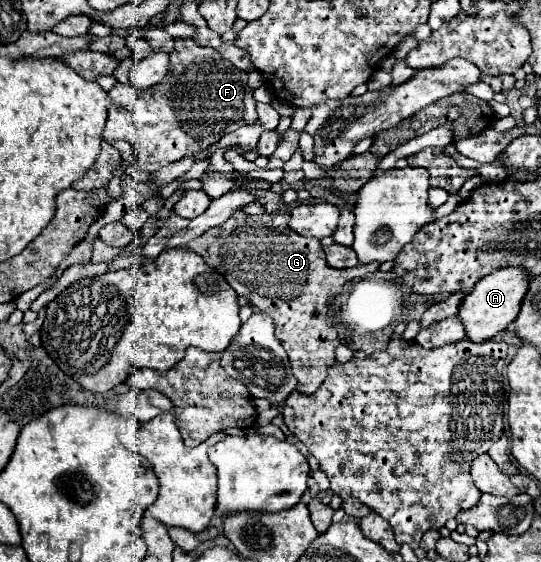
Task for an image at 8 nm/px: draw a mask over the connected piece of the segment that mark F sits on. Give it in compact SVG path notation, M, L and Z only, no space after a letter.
M174 38L174 52L170 54L170 70L160 80L160 84L148 90L134 90L130 84L116 84L114 92L108 92L108 120L102 132L106 142L126 140L134 146L140 156L140 168L144 172L154 172L166 164L178 162L188 154L198 150L206 150L216 144L222 134L238 130L244 124L256 122L256 100L252 96L252 88L248 86L248 74L238 70L232 62L224 60L214 48L200 46L192 38Z

